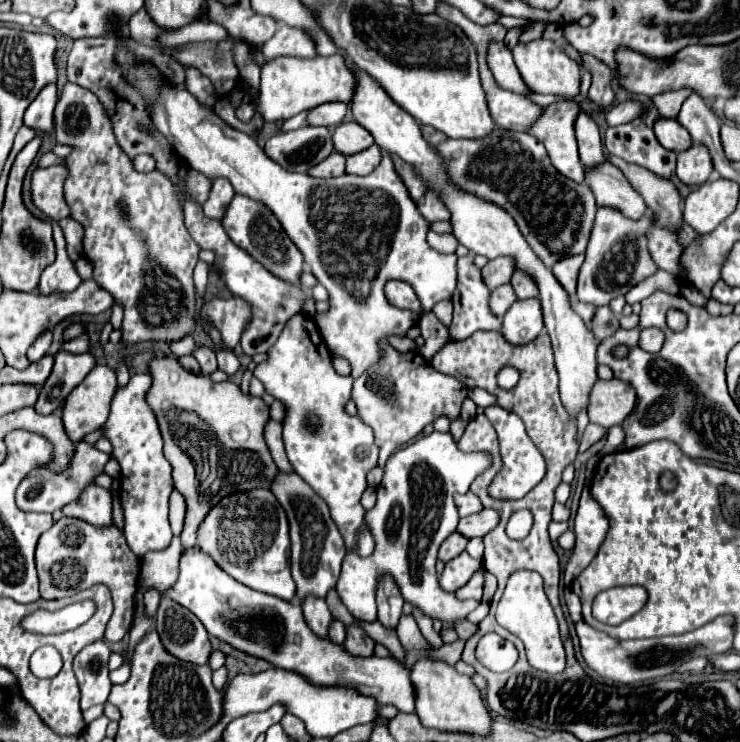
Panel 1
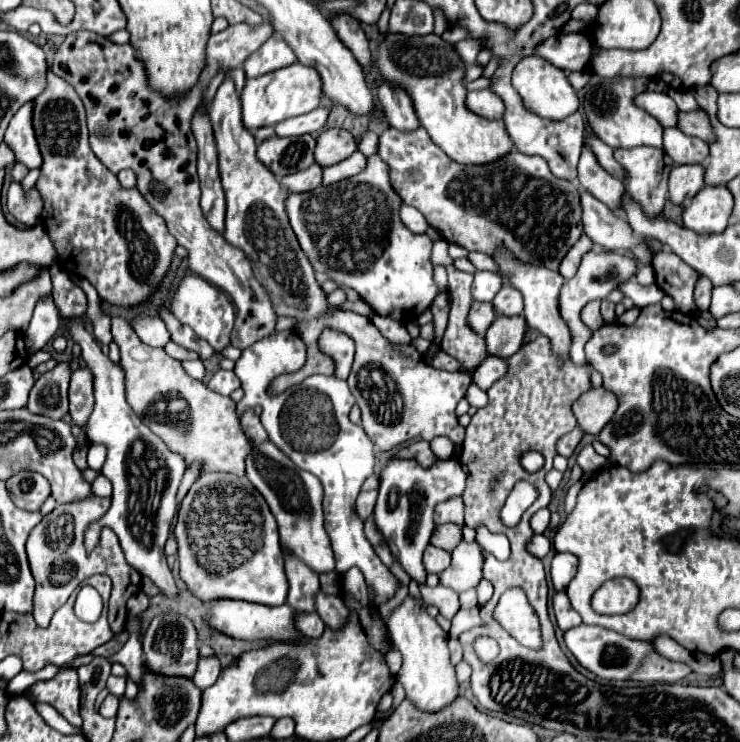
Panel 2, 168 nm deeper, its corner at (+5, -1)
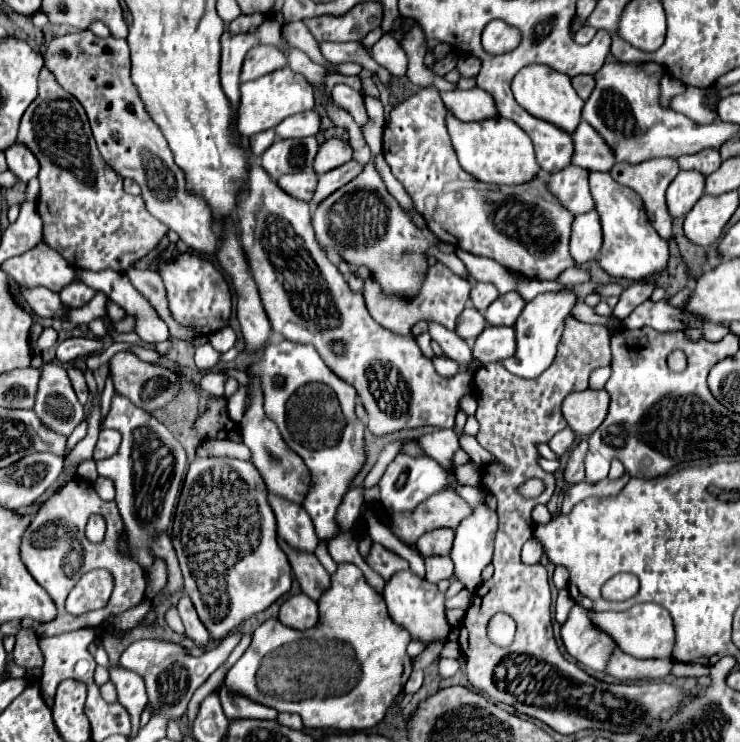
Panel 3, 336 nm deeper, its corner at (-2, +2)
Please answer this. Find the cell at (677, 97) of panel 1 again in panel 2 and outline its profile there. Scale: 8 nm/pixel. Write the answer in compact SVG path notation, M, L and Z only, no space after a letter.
M699 109L697 113L677 113L677 127L685 133L685 135L693 135L699 137L703 141L713 141L713 131L709 125L709 119L705 117L705 113Z

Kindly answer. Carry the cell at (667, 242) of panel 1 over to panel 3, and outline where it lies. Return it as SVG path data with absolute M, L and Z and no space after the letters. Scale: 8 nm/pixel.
M566 166L548 178L550 194L572 214L584 214L584 210L592 210L592 196L588 190L588 170L580 170L578 166Z

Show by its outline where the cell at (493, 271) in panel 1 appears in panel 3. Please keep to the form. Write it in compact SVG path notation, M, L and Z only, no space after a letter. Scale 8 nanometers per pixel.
M484 282L476 284L476 286L472 288L472 292L470 292L472 306L474 306L478 312L484 312L484 310L486 310L498 296L500 296L500 294L498 294L496 286L492 286L492 284L484 284Z

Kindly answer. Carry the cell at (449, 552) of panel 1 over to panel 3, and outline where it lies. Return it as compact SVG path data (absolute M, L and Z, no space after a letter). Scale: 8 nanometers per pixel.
M432 556L426 558L426 580L432 584L438 584L444 578L452 578L454 574L454 564L450 556Z

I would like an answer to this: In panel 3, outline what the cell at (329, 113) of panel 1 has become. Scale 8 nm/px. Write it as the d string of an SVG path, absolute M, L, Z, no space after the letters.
M314 110L294 114L280 122L276 126L276 136L286 140L286 138L306 138L306 136L316 136L320 130L320 116Z

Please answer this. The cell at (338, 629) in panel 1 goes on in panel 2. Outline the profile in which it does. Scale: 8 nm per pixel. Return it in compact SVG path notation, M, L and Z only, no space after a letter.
M307 613L305 617L295 617L295 625L307 637L321 637L325 633L325 623L317 613Z

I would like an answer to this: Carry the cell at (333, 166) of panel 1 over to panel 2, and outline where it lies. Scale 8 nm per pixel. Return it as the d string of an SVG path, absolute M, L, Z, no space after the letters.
M313 163L305 171L297 171L297 173L289 175L289 177L281 177L281 185L285 185L289 191L303 193L303 191L319 187L321 179L323 179L323 167L317 165L317 163Z

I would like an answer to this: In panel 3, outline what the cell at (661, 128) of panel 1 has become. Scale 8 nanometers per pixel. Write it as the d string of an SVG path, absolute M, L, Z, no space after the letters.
M702 150L696 156L678 158L678 164L680 164L680 170L696 170L696 172L708 176L720 168L722 160L720 160L720 154L716 150Z

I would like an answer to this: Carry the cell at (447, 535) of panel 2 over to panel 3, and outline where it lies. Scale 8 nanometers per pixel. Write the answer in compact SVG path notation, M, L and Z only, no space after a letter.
M432 530L416 542L416 550L422 558L426 556L448 556L452 550L454 530Z

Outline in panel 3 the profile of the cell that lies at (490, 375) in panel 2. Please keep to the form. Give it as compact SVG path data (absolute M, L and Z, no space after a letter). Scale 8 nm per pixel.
M546 292L546 294L538 294L532 302L528 302L514 324L516 352L512 358L504 360L502 366L520 378L536 378L540 372L544 372L556 356L558 338L564 330L564 318L572 316L570 312L574 304L576 304L576 296L572 292L558 292L558 294Z

